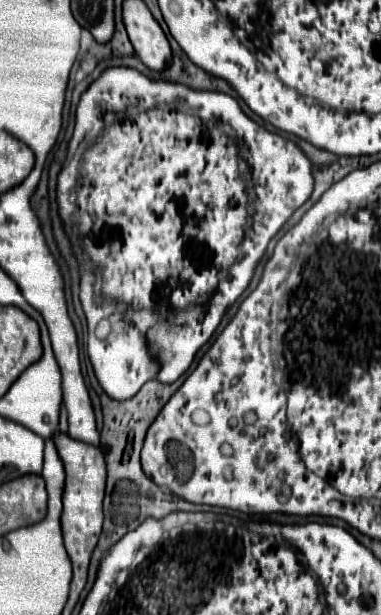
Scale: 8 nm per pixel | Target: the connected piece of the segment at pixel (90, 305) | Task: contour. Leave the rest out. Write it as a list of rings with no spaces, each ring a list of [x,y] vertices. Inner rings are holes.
[[[109,67],[109,69],[105,69],[105,71],[103,71],[103,73],[101,73],[101,75],[99,75],[99,79],[97,79],[97,81],[93,81],[93,83],[91,83],[91,87],[89,87],[89,89],[87,89],[87,91],[85,91],[85,92],[84,92],[84,93],[83,93],[83,94],[82,94],[82,96],[81,96],[81,98],[80,98],[80,101],[79,101],[79,103],[78,103],[78,107],[77,107],[77,110],[76,110],[76,122],[75,122],[75,128],[74,128],[74,132],[73,132],[73,135],[72,135],[72,138],[71,138],[71,140],[70,140],[70,142],[69,142],[69,145],[68,145],[68,152],[70,152],[70,144],[76,144],[76,146],[77,146],[77,145],[79,145],[79,144],[80,144],[80,146],[79,146],[79,148],[78,148],[78,149],[77,149],[77,151],[76,151],[76,153],[75,153],[75,154],[74,154],[74,156],[67,156],[67,158],[66,158],[66,160],[65,160],[65,162],[64,162],[64,163],[65,163],[65,164],[64,164],[64,165],[63,165],[63,167],[62,167],[62,169],[61,169],[61,171],[62,171],[62,172],[60,172],[60,173],[59,173],[59,175],[58,175],[58,182],[57,182],[57,203],[58,203],[58,207],[59,207],[59,215],[60,215],[60,217],[61,217],[61,219],[62,219],[62,222],[63,222],[63,227],[64,227],[64,229],[69,229],[69,230],[68,230],[68,231],[70,231],[70,233],[68,233],[68,236],[69,236],[69,238],[70,238],[70,241],[71,241],[71,243],[72,243],[72,245],[73,245],[73,247],[74,247],[74,252],[75,252],[75,256],[80,256],[80,254],[81,254],[81,255],[84,255],[84,251],[83,251],[83,249],[85,249],[85,253],[87,253],[87,257],[89,257],[89,261],[91,261],[91,269],[93,269],[93,271],[95,271],[95,273],[101,273],[101,279],[103,279],[103,283],[101,283],[101,293],[103,293],[103,295],[105,295],[105,297],[109,297],[109,299],[113,299],[113,301],[112,301],[112,300],[109,300],[109,299],[103,299],[103,300],[102,300],[102,301],[101,301],[101,302],[98,302],[98,303],[97,303],[97,302],[95,302],[95,300],[94,300],[94,290],[93,290],[93,289],[94,289],[94,284],[95,284],[95,275],[94,275],[94,273],[92,273],[92,272],[87,272],[87,271],[85,271],[85,273],[83,273],[83,274],[81,274],[81,280],[80,280],[80,281],[81,281],[81,282],[82,282],[82,281],[83,281],[83,282],[84,282],[84,281],[85,281],[85,282],[86,282],[86,283],[80,283],[80,301],[81,301],[81,305],[82,305],[82,308],[83,308],[83,310],[84,310],[84,312],[85,312],[85,315],[86,315],[86,319],[87,319],[87,326],[88,326],[88,343],[87,343],[87,353],[89,353],[89,359],[91,359],[91,365],[93,365],[93,371],[95,371],[95,377],[97,377],[97,375],[99,375],[99,377],[97,377],[97,379],[99,379],[99,385],[101,385],[101,387],[103,387],[103,391],[105,391],[105,393],[107,393],[107,395],[109,395],[109,397],[115,397],[115,401],[127,401],[127,397],[135,397],[135,393],[139,393],[139,389],[141,389],[141,387],[143,387],[143,385],[145,385],[145,383],[147,383],[147,381],[149,381],[149,379],[156,379],[156,380],[158,380],[158,381],[159,381],[159,382],[161,382],[161,383],[163,383],[163,384],[171,384],[171,383],[173,383],[173,382],[174,382],[174,381],[177,381],[177,379],[179,379],[179,377],[181,377],[181,375],[183,375],[183,373],[185,373],[185,371],[187,371],[187,369],[189,369],[189,367],[191,367],[191,363],[193,363],[193,359],[195,359],[195,355],[197,355],[197,351],[199,351],[199,349],[200,349],[200,348],[201,348],[201,347],[203,347],[203,345],[205,345],[205,343],[207,343],[207,341],[209,341],[209,339],[211,339],[211,335],[213,335],[213,333],[215,333],[215,331],[217,331],[217,327],[219,327],[219,323],[221,323],[221,319],[223,319],[223,315],[225,315],[225,313],[227,313],[227,309],[229,309],[229,307],[231,307],[231,305],[233,305],[233,303],[235,303],[235,301],[237,301],[237,299],[239,299],[239,297],[241,297],[241,295],[243,295],[243,291],[245,291],[245,289],[247,289],[247,287],[249,287],[249,283],[251,283],[251,279],[253,279],[253,275],[255,275],[255,269],[257,269],[257,265],[259,265],[259,261],[261,261],[261,259],[263,259],[263,255],[265,255],[265,251],[267,251],[267,245],[269,245],[269,241],[271,241],[271,239],[273,239],[273,237],[275,237],[275,235],[277,235],[277,233],[279,233],[279,231],[281,231],[281,227],[283,227],[283,225],[285,225],[285,223],[287,223],[287,221],[289,221],[289,217],[291,217],[291,215],[293,215],[293,211],[296,211],[296,210],[297,210],[297,209],[298,209],[298,208],[299,208],[299,207],[301,207],[301,205],[303,205],[303,203],[305,203],[305,201],[307,201],[307,199],[309,199],[309,197],[311,197],[311,193],[313,193],[313,175],[311,175],[311,161],[307,161],[307,155],[305,155],[305,153],[303,153],[303,151],[301,151],[301,149],[299,149],[299,147],[297,147],[297,145],[295,145],[295,143],[293,143],[293,141],[289,141],[289,139],[283,139],[283,137],[281,137],[281,135],[277,135],[277,133],[271,133],[271,131],[267,131],[267,129],[265,129],[265,127],[261,127],[261,125],[257,125],[257,123],[255,123],[255,121],[253,121],[253,119],[251,119],[251,117],[247,117],[247,115],[245,115],[245,113],[243,113],[243,109],[241,109],[241,107],[239,107],[239,103],[237,103],[237,99],[235,99],[235,97],[231,97],[231,95],[227,95],[227,93],[219,93],[219,91],[195,91],[195,89],[187,89],[187,87],[185,87],[185,85],[175,85],[175,83],[173,83],[173,81],[165,81],[165,79],[151,79],[151,77],[147,77],[147,75],[143,75],[143,73],[141,73],[141,71],[137,71],[137,69],[131,69],[131,67]],[[107,112],[109,112],[109,113],[115,113],[115,119],[117,119],[117,121],[115,121],[115,123],[111,123],[111,125],[107,125],[107,127],[103,127],[103,131],[101,131],[101,135],[99,135],[99,137],[97,137],[97,139],[95,139],[95,143],[93,143],[93,145],[89,145],[89,147],[87,147],[87,143],[86,143],[86,142],[83,142],[83,140],[84,140],[84,138],[85,138],[85,136],[86,136],[86,134],[87,134],[87,133],[88,133],[88,132],[90,132],[90,131],[91,131],[91,128],[101,128],[101,116],[102,116],[102,115],[103,115],[103,114],[104,114],[104,113],[107,113]],[[241,158],[242,158],[242,160],[243,160],[243,163],[244,163],[244,176],[245,176],[245,179],[246,179],[246,182],[247,182],[247,183],[245,183],[245,179],[243,179],[243,175],[241,175],[241,173],[239,173],[239,161],[241,161]],[[189,191],[193,191],[193,205],[189,205],[189,201],[187,201],[187,193],[189,193]],[[249,195],[250,195],[250,197],[251,197],[251,199],[252,199],[252,205],[251,205],[251,208],[252,208],[252,211],[253,211],[253,214],[254,214],[254,215],[253,215],[253,218],[252,218],[252,225],[249,225],[249,221],[247,221],[247,217],[249,217]],[[105,225],[109,225],[109,227],[117,227],[117,239],[111,239],[111,241],[99,241],[99,239],[97,239],[97,237],[95,237],[95,233],[97,233],[97,231],[101,231],[101,229],[103,229],[103,227],[105,227]],[[191,239],[195,239],[195,241],[201,241],[201,243],[203,243],[203,245],[207,245],[207,249],[209,249],[209,253],[213,253],[213,267],[215,267],[215,269],[217,269],[217,271],[215,271],[215,275],[213,275],[213,277],[207,277],[207,281],[205,281],[205,279],[203,279],[203,277],[201,277],[201,279],[195,279],[195,271],[193,271],[193,269],[191,269],[191,263],[189,263],[189,261],[187,261],[187,243],[189,243],[189,241],[191,241]],[[191,305],[193,305],[193,307],[203,307],[203,305],[207,305],[207,306],[208,306],[208,308],[209,308],[209,309],[208,309],[208,313],[206,313],[206,314],[205,314],[205,316],[204,316],[204,317],[203,317],[203,318],[202,318],[202,319],[201,319],[201,320],[200,320],[200,321],[199,321],[199,322],[197,322],[197,323],[191,323],[191,318],[189,318],[189,317],[190,317],[190,316],[179,316],[179,314],[178,314],[178,313],[185,313],[185,311],[187,311],[187,309],[189,309],[189,307],[191,307]],[[127,311],[138,311],[138,312],[135,312],[135,313],[133,313],[133,314],[132,314],[132,318],[130,318],[130,317],[129,317],[129,316],[128,316],[128,314],[127,314]],[[163,318],[166,318],[166,319],[167,319],[167,321],[169,321],[169,324],[168,324],[168,325],[159,325],[159,323],[160,323],[160,322],[161,322],[161,320],[162,320],[162,319],[163,319]],[[103,319],[109,319],[109,321],[111,321],[111,333],[109,333],[109,337],[107,337],[107,339],[105,339],[105,341],[101,341],[101,339],[97,339],[97,337],[96,337],[96,335],[95,335],[95,328],[96,328],[96,326],[97,326],[97,325],[98,325],[98,323],[99,323],[99,322],[100,322],[100,321],[101,321],[101,320],[103,320]]]

